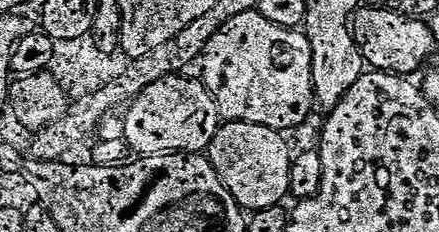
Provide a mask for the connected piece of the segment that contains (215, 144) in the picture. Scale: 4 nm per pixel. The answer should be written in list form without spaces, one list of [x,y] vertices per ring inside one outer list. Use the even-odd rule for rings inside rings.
[[[223,122],[211,140],[208,148],[208,158],[216,169],[220,181],[226,186],[229,198],[235,199],[239,207],[253,213],[269,207],[277,207],[283,202],[282,198],[290,195],[290,164],[292,150],[286,144],[287,136],[280,131],[273,131],[264,125],[251,123]]]

